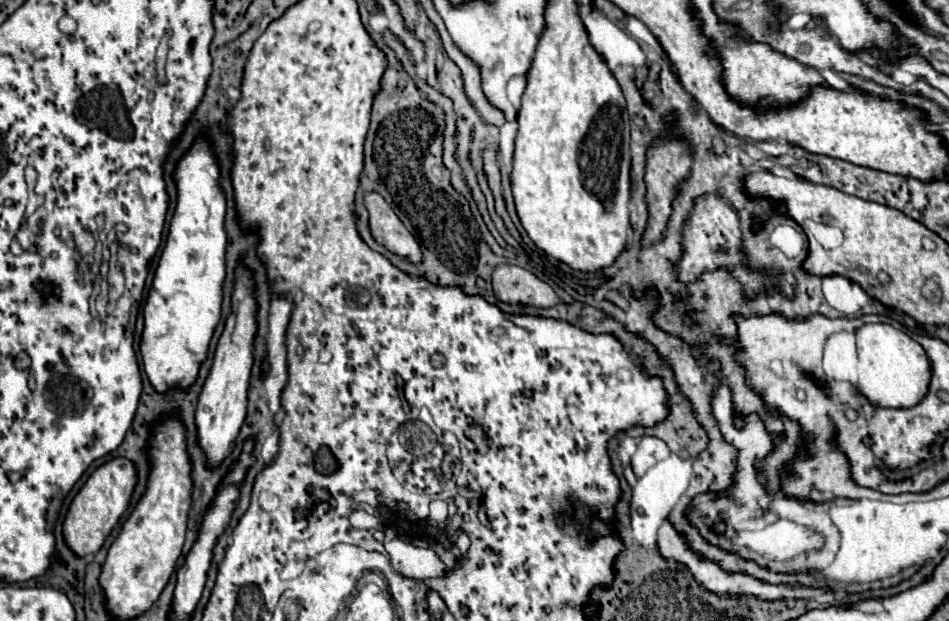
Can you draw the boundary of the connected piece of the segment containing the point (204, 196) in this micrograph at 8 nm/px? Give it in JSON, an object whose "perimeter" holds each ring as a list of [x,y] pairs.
{"perimeter":[[[198,138],[174,172],[178,184],[178,204],[170,222],[166,246],[154,274],[152,290],[144,306],[142,366],[158,394],[168,390],[188,390],[202,362],[208,344],[222,316],[222,292],[226,278],[226,200],[218,186],[216,156],[206,138]]]}

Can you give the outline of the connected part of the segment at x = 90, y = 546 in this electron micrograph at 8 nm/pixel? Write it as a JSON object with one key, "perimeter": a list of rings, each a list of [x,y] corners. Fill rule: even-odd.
{"perimeter":[[[114,458],[90,474],[90,478],[82,486],[82,490],[72,500],[72,504],[68,508],[68,516],[64,520],[66,544],[78,556],[86,556],[86,554],[98,552],[102,548],[110,530],[116,526],[120,516],[130,506],[136,482],[138,482],[138,472],[136,472],[134,462],[128,458]]]}

